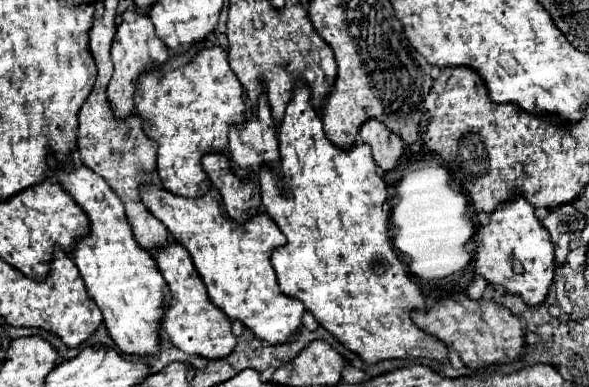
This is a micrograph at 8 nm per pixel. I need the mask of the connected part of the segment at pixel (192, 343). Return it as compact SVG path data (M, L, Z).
M170 241L168 245L156 247L154 251L150 251L150 255L154 257L160 273L164 275L172 295L170 305L162 317L162 335L168 337L180 351L188 355L200 355L206 359L226 357L236 345L236 337L232 335L232 329L230 329L230 319L224 315L220 307L216 307L210 301L206 287L192 265L188 251L180 243Z

